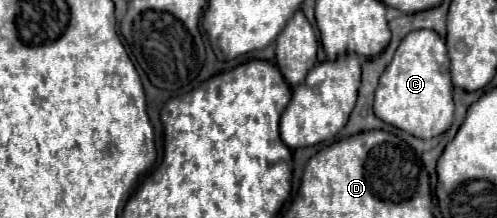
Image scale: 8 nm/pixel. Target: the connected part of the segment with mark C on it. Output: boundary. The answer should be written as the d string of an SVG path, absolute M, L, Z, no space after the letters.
M416 30L404 36L394 60L380 76L374 100L374 114L416 138L444 134L454 120L454 100L450 82L450 58L444 40L434 30Z

